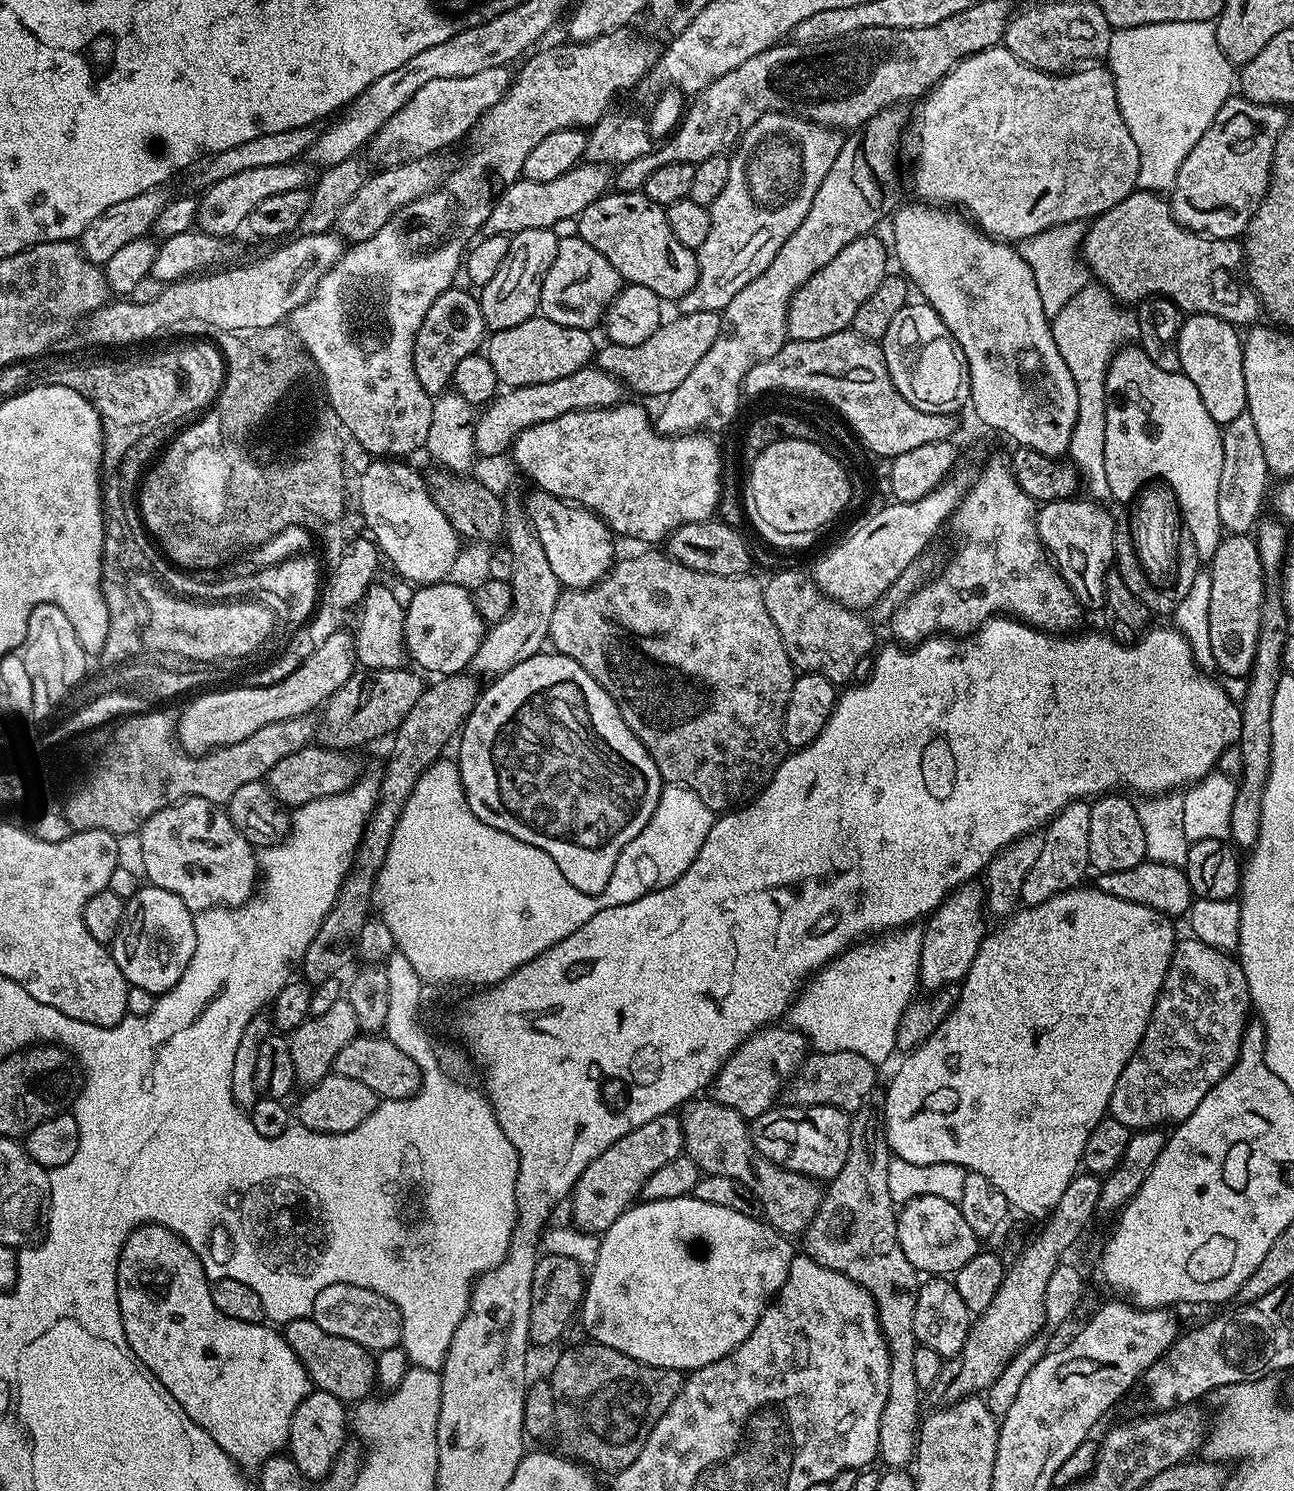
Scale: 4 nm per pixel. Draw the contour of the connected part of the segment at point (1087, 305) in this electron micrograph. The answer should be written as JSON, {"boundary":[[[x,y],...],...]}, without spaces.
{"boundary":[[[1089,282],[1085,288],[1078,290],[1066,306],[1051,317],[1052,337],[1058,342],[1058,354],[1062,354],[1066,366],[1070,366],[1070,374],[1074,374],[1074,386],[1078,386],[1078,418],[1074,426],[1074,434],[1070,434],[1070,446],[1067,455],[1071,463],[1076,465],[1083,487],[1088,488],[1087,495],[1097,502],[1107,501],[1110,497],[1110,482],[1106,482],[1106,374],[1112,357],[1121,348],[1139,341],[1140,331],[1136,325],[1135,315],[1125,310],[1118,303],[1115,296],[1108,293],[1107,288],[1096,282]]]}

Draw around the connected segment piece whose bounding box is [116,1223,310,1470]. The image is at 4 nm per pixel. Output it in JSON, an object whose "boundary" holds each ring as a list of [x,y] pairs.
{"boundary":[[[146,1224],[144,1227],[132,1231],[122,1246],[116,1261],[116,1269],[118,1270],[118,1306],[122,1314],[122,1326],[126,1330],[126,1342],[130,1346],[130,1350],[134,1350],[134,1354],[140,1359],[142,1366],[151,1370],[154,1378],[158,1378],[162,1382],[162,1386],[166,1386],[166,1390],[170,1390],[174,1402],[178,1402],[178,1406],[182,1406],[182,1410],[186,1410],[188,1417],[198,1426],[202,1426],[202,1430],[206,1430],[206,1434],[210,1434],[210,1438],[214,1438],[214,1442],[218,1442],[218,1446],[222,1446],[222,1450],[226,1450],[228,1457],[235,1464],[239,1464],[241,1469],[259,1469],[260,1465],[268,1461],[271,1456],[283,1453],[288,1443],[290,1422],[294,1418],[294,1410],[298,1410],[298,1406],[308,1397],[310,1391],[310,1381],[306,1370],[302,1366],[302,1362],[298,1362],[298,1354],[294,1354],[294,1350],[290,1350],[283,1335],[275,1327],[264,1322],[251,1324],[250,1322],[238,1322],[234,1318],[226,1318],[226,1314],[222,1314],[222,1310],[218,1310],[218,1306],[214,1306],[212,1284],[208,1275],[204,1273],[204,1267],[198,1254],[194,1254],[194,1250],[190,1250],[190,1246],[182,1237],[160,1224]]]}

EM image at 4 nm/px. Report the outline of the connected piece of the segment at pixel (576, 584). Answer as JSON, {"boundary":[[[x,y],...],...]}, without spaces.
{"boundary":[[[536,490],[533,493],[526,500],[526,511],[536,530],[536,537],[542,542],[542,550],[546,550],[550,570],[554,570],[561,585],[568,590],[597,584],[618,556],[612,545],[612,529],[588,508],[581,508],[549,492]]]}

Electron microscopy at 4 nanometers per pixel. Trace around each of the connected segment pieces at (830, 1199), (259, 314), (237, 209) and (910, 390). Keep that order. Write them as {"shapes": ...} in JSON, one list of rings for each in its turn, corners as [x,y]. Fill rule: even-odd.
{"shapes":[[[[875,1103],[864,1104],[851,1117],[850,1150],[846,1150],[846,1166],[838,1170],[836,1177],[823,1189],[820,1197],[820,1209],[808,1223],[802,1234],[804,1240],[803,1255],[809,1256],[818,1266],[826,1266],[846,1278],[850,1278],[858,1286],[862,1286],[870,1294],[876,1304],[876,1313],[880,1323],[880,1333],[888,1347],[890,1358],[890,1382],[886,1394],[886,1406],[882,1406],[882,1420],[878,1422],[878,1456],[888,1463],[892,1470],[904,1470],[913,1463],[916,1455],[918,1429],[922,1419],[920,1412],[920,1396],[922,1390],[914,1379],[914,1350],[918,1347],[914,1334],[914,1306],[918,1302],[918,1290],[922,1280],[916,1267],[902,1254],[902,1246],[898,1242],[897,1205],[890,1198],[890,1162],[894,1159],[888,1150],[888,1141],[884,1138],[882,1112]]],[[[331,231],[309,236],[297,235],[281,244],[284,244],[281,248],[274,249],[269,256],[264,256],[261,260],[246,265],[245,268],[225,267],[223,270],[212,270],[207,274],[198,274],[193,278],[169,283],[162,290],[162,294],[154,298],[154,302],[136,304],[130,298],[117,299],[115,301],[117,304],[109,302],[87,321],[88,336],[96,344],[140,344],[143,340],[166,331],[167,328],[171,329],[178,322],[190,319],[208,322],[214,330],[234,330],[238,326],[261,328],[287,321],[292,312],[298,310],[298,306],[302,306],[312,297],[312,292],[318,286],[320,279],[340,261],[340,257],[346,251],[346,244],[339,235]]],[[[293,162],[278,166],[254,166],[254,170],[242,170],[242,174],[222,178],[222,182],[203,189],[195,221],[199,231],[211,236],[232,238],[247,221],[250,210],[258,206],[258,202],[270,198],[273,194],[286,194],[286,190],[298,190],[309,183],[308,172],[302,165],[303,163]]],[[[909,302],[890,321],[882,347],[884,361],[894,386],[918,410],[930,414],[955,413],[956,399],[966,388],[966,365],[952,339],[950,330],[927,302]]]]}

